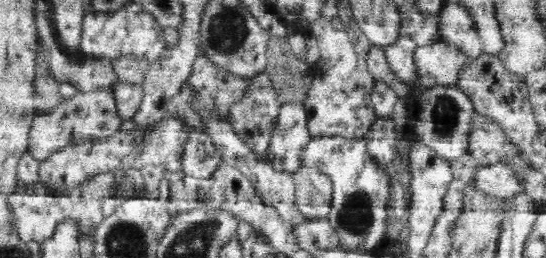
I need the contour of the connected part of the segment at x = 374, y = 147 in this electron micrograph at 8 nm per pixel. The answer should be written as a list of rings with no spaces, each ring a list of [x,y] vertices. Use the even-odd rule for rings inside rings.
[[[376,119],[367,132],[367,151],[374,165],[385,169],[396,156],[393,119]]]

